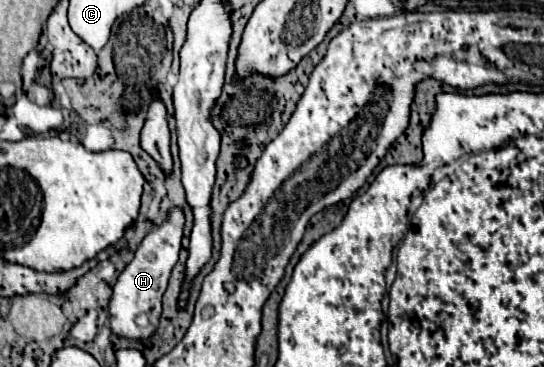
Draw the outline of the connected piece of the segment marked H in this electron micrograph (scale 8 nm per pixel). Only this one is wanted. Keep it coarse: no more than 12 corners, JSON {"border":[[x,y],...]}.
{"border":[[182,209],[144,237],[120,273],[108,329],[156,333],[160,299],[178,261]]}

